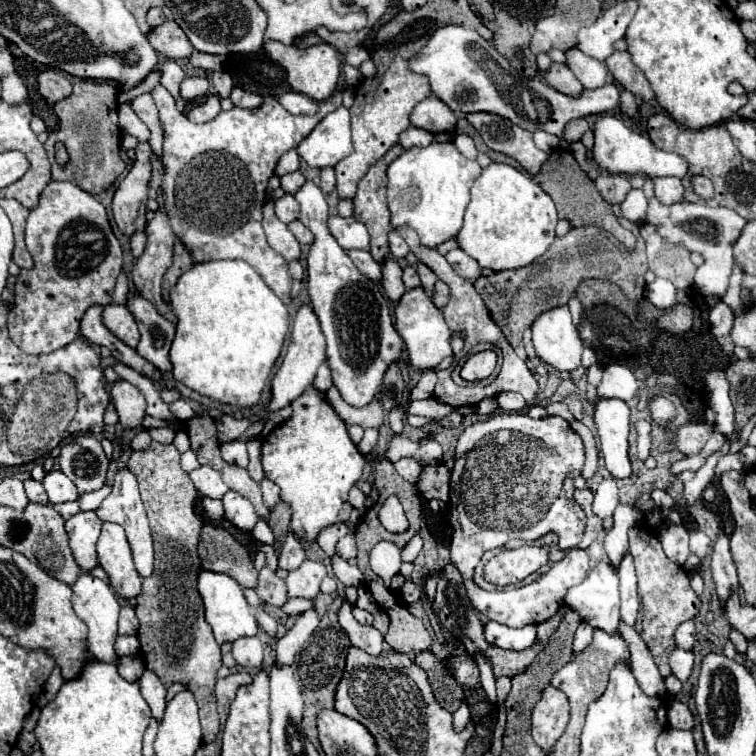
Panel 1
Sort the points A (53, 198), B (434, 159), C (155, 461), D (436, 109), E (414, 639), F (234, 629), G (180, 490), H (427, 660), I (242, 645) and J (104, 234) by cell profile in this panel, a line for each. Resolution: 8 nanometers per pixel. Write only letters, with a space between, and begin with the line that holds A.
A J
B
C G
D
E
F
H
I

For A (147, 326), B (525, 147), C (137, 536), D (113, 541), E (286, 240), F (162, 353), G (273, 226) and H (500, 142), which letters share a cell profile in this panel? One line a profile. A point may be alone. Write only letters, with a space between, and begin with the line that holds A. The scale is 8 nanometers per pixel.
A F
B H
C
D
E G

